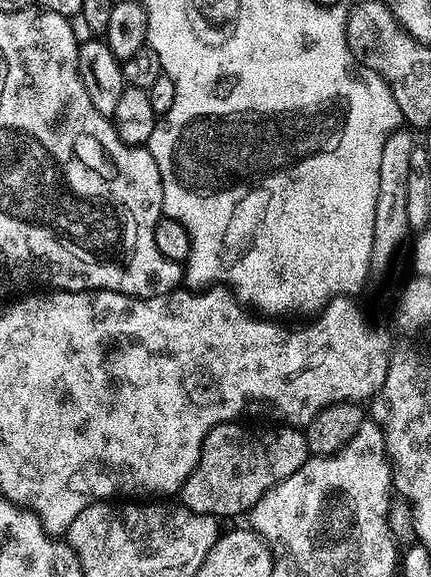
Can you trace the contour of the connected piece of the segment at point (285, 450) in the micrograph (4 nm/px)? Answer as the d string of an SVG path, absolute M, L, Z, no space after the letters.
M230 422L212 428L203 438L197 465L181 484L179 500L183 507L195 514L207 514L218 518L237 516L240 512L245 514L257 505L259 498L263 498L267 490L283 482L283 478L291 478L291 474L295 474L295 470L299 470L299 466L303 466L303 462L310 459L307 438L300 428L276 427L256 432L253 428L244 428L241 422Z

